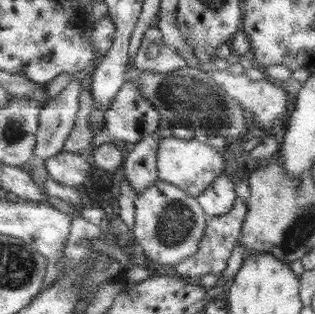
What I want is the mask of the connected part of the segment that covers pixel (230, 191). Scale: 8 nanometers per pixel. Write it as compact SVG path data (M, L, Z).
M229 175L217 177L217 183L196 198L211 217L229 213L237 201L235 183Z

